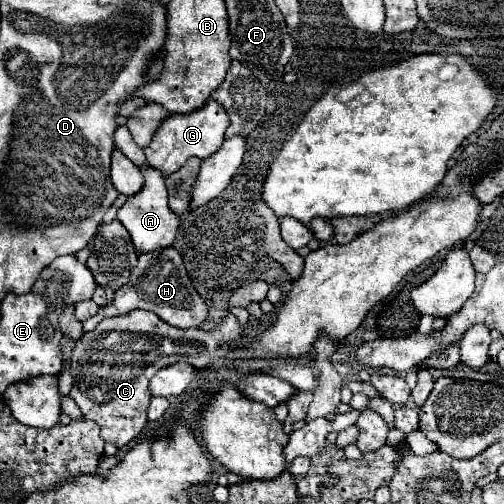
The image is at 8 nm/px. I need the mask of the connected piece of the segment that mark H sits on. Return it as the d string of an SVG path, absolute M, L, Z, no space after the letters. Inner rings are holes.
M160 249L158 253L150 253L144 255L144 263L138 263L136 269L130 275L130 283L122 289L116 291L112 307L100 307L98 315L94 315L92 319L86 319L82 323L82 333L92 331L100 319L104 317L116 317L116 315L126 315L134 309L146 309L156 313L160 319L164 319L168 325L180 327L180 329L190 329L190 327L200 327L200 323L208 317L208 307L204 303L204 299L198 295L198 291L194 289L184 261L180 257L180 253L176 249Z

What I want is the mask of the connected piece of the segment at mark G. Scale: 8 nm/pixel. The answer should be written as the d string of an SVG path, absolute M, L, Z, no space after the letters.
M210 99L204 109L198 109L194 113L188 115L170 115L158 129L158 133L154 135L152 143L144 149L146 159L150 163L150 167L162 171L162 175L170 175L176 173L176 169L180 169L190 157L198 157L198 159L208 159L212 153L216 153L224 141L224 133L226 127L230 125L230 119L224 111L224 107L220 103L216 103L214 99Z

